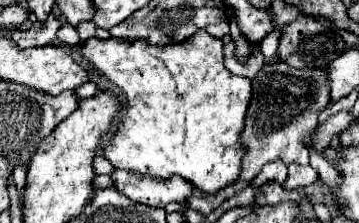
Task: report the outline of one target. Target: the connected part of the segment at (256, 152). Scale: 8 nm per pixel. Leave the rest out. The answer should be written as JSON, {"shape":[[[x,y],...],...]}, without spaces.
{"shape":[[[275,61],[265,63],[251,83],[251,103],[239,137],[245,153],[237,181],[243,183],[251,183],[263,165],[271,161],[283,161],[285,165],[307,165],[309,153],[303,139],[313,135],[319,113],[329,105],[329,83],[325,81],[325,69],[293,69],[281,61]]]}

